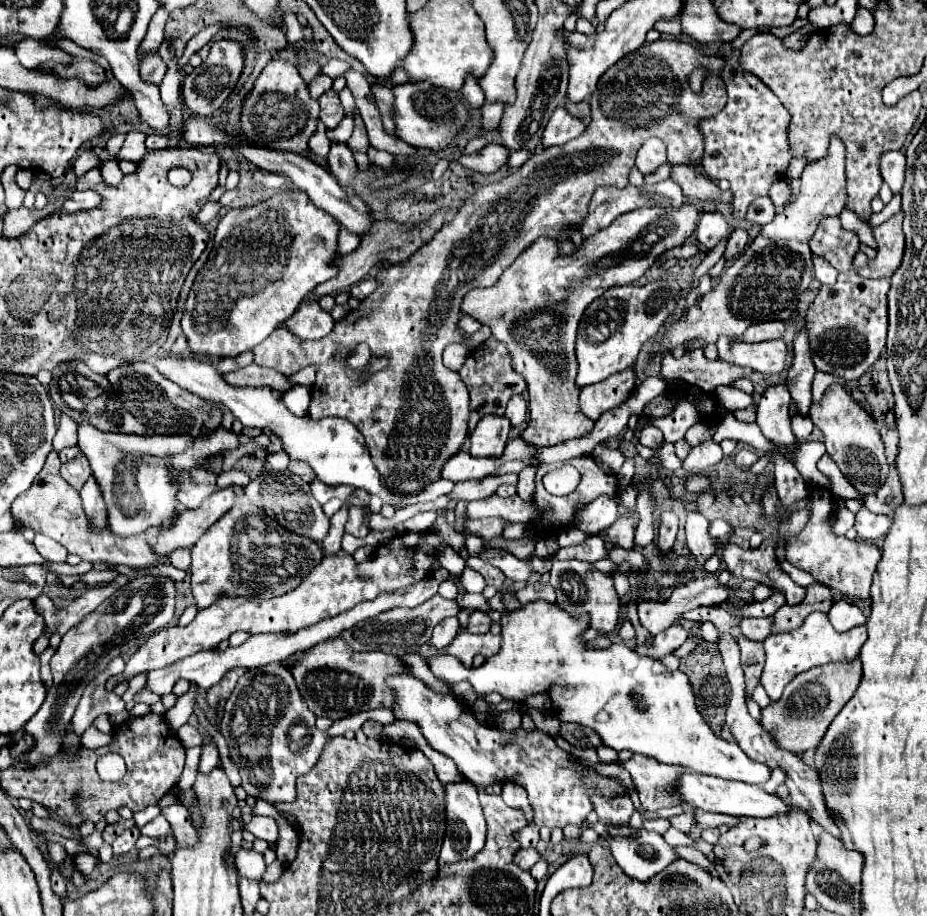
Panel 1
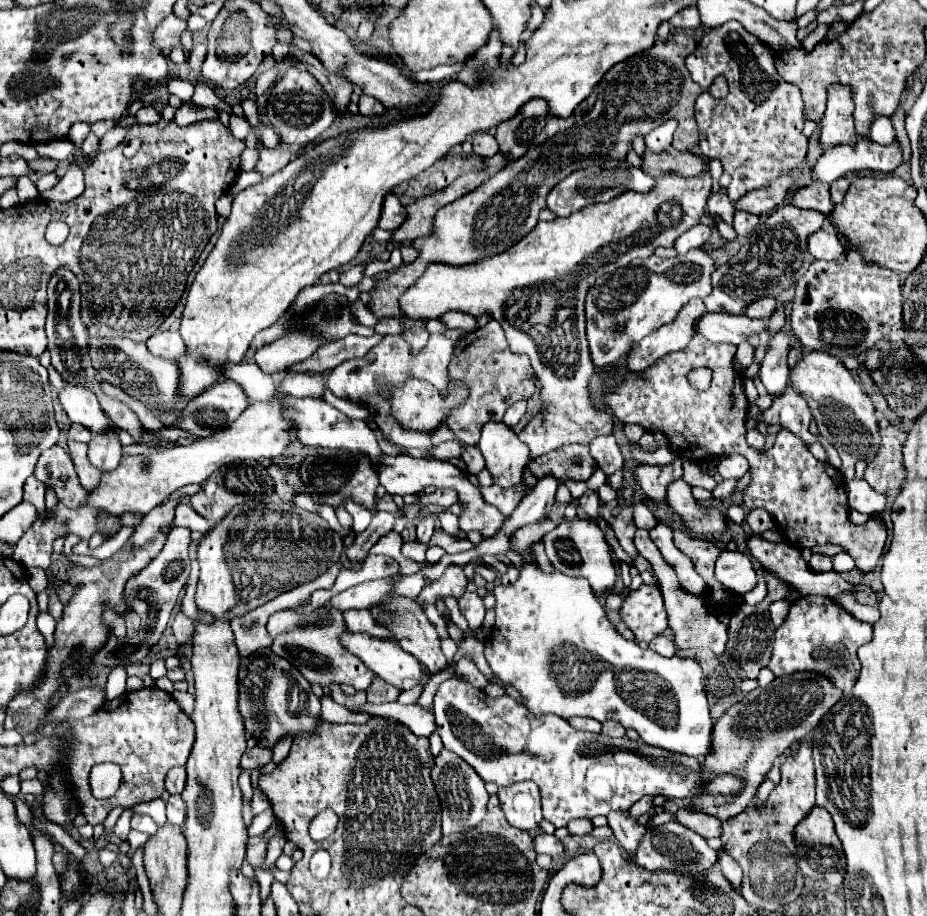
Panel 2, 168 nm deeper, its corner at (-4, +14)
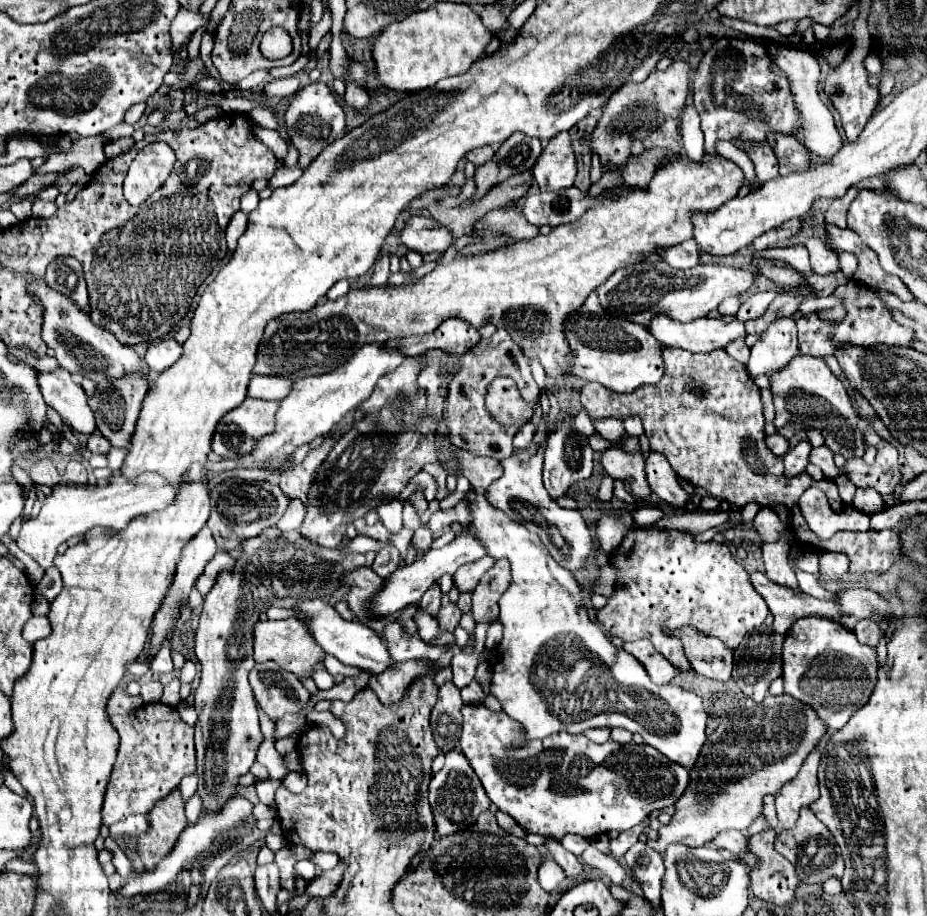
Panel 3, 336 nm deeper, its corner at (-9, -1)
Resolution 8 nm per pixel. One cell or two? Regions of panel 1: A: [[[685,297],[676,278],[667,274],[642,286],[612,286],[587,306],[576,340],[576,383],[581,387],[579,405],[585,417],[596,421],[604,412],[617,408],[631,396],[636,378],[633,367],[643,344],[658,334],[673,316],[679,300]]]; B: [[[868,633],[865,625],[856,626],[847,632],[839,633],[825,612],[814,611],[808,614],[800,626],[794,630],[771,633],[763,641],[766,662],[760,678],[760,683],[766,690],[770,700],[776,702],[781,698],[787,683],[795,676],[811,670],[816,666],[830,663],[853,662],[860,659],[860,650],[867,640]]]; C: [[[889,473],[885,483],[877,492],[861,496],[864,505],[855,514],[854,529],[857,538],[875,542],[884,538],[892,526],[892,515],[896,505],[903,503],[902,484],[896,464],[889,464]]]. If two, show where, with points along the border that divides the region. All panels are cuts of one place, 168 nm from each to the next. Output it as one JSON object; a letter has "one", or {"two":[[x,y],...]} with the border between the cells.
{"A":{"two":[[632,368],[623,369],[613,373],[604,380],[585,384],[581,387]]},"B":"one","C":{"two":[[863,505],[874,513],[883,513],[891,517]]}}

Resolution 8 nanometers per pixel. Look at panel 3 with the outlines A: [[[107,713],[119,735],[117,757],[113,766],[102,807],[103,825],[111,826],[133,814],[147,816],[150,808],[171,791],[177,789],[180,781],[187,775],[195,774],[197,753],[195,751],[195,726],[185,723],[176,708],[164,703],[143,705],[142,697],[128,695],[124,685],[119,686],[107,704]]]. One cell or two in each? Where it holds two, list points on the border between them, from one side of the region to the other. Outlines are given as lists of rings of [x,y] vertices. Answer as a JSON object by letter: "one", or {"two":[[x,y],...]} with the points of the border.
{"A":{"two":[[143,705],[126,714],[117,713],[111,716]]}}

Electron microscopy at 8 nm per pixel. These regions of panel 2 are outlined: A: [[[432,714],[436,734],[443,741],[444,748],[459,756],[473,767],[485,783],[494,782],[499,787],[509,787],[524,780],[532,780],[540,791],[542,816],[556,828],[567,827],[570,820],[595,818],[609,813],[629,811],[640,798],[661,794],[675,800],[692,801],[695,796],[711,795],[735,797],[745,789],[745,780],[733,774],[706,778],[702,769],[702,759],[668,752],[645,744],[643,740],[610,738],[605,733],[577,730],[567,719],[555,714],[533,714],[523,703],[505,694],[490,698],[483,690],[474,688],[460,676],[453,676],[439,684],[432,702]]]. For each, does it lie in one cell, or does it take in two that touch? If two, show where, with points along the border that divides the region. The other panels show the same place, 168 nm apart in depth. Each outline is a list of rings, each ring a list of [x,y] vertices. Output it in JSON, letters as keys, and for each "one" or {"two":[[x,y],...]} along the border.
{"A":"one"}

